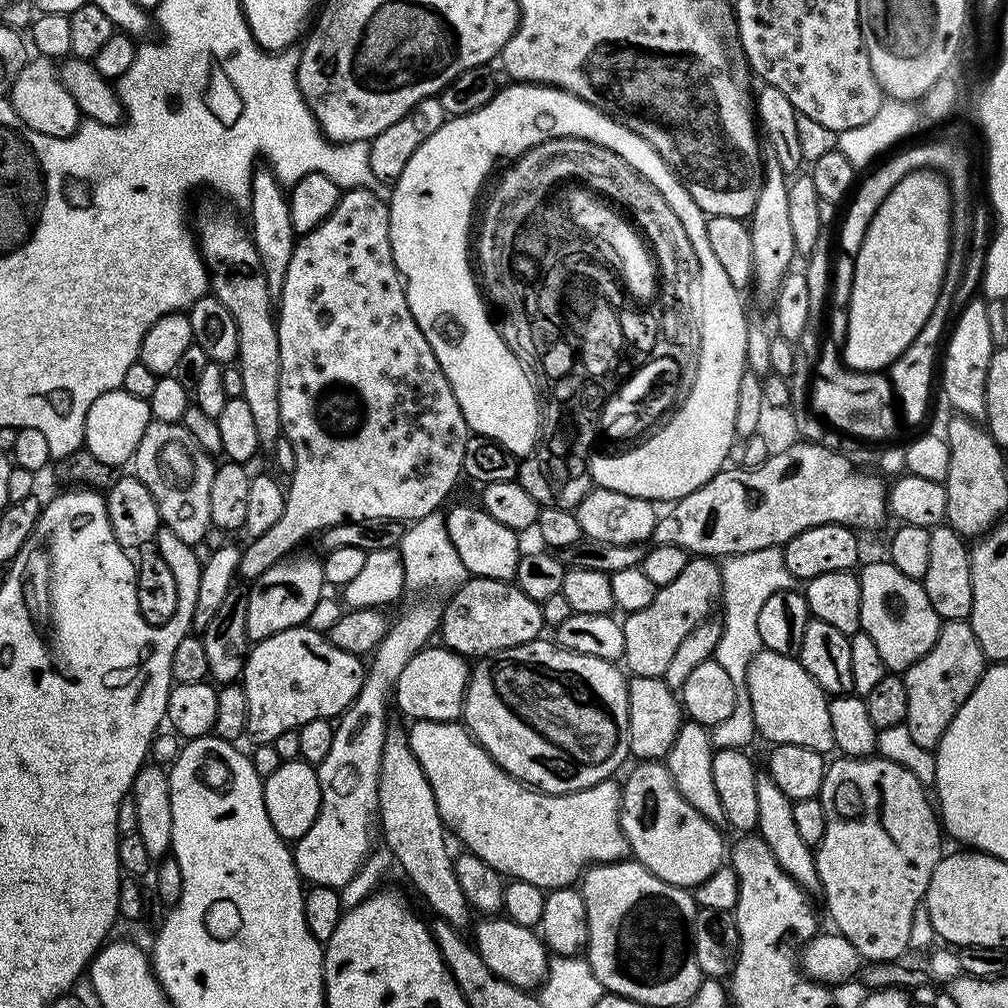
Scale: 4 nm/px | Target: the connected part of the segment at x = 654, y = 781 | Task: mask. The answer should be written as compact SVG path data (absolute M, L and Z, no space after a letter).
M640 762L637 768L628 776L628 781L623 781L622 795L620 798L620 828L624 831L627 847L632 847L631 855L644 864L662 882L670 882L679 888L695 890L702 882L714 874L714 870L722 867L726 860L726 844L720 837L721 829L712 824L674 786L668 773L667 763Z

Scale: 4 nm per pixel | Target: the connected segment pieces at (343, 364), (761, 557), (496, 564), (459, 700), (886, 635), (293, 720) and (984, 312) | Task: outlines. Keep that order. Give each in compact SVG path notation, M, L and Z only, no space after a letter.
M368 186L347 189L337 201L331 214L317 228L303 233L297 239L296 249L290 258L290 270L286 270L286 282L278 298L278 315L275 317L280 351L278 406L282 406L282 426L284 427L282 434L294 446L296 470L290 476L292 489L287 489L281 520L275 522L270 530L266 530L266 534L248 542L252 544L243 545L238 572L241 577L244 575L248 582L257 580L276 563L291 557L297 551L295 548L307 536L315 537L330 526L374 520L415 522L426 518L432 512L440 512L444 508L442 507L444 499L451 494L456 479L461 479L464 470L462 453L466 450L470 429L458 406L458 398L454 398L454 390L450 390L450 382L446 374L442 374L442 366L438 366L438 358L434 358L434 350L430 350L430 342L426 342L426 334L418 330L418 322L414 322L414 314L410 314L410 306L404 293L404 277L396 269L392 253L388 225L389 205L385 201L383 204L371 192L372 190Z
M768 547L766 550L748 551L746 554L725 557L721 563L720 579L722 604L724 600L723 630L718 646L713 652L713 659L716 659L733 681L735 704L730 717L710 730L712 745L715 749L747 749L757 733L750 701L748 670L750 662L763 649L758 633L759 611L762 610L763 603L774 593L791 587L794 578L786 568L783 551L780 548Z
M460 504L445 513L447 532L454 543L458 556L462 559L465 571L472 576L494 578L498 581L513 581L517 563L522 555L519 535L502 522L495 521L483 508Z
M443 646L424 648L406 664L394 689L394 702L410 720L457 721L463 715L465 690L471 676L469 661Z
M884 558L866 564L858 572L862 590L860 631L870 634L889 673L904 674L935 645L942 625L941 618L934 606L930 606L930 598L926 598L921 581L906 578L902 570Z
M307 626L282 630L255 641L244 662L242 677L249 703L247 735L252 735L257 745L272 744L287 732L295 733L306 722L339 717L356 700L365 675L361 657L338 650L325 633Z
M983 299L972 300L960 312L956 325L951 325L952 337L947 337L948 349L942 352L942 366L944 362L944 396L956 407L955 411L966 417L967 420L977 422L983 421L986 417L986 374L990 370L990 358L996 351L997 344L992 340L990 334L990 318L988 317L988 306Z

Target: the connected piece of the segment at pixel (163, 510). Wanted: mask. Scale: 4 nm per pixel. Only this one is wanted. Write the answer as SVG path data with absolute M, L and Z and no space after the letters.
M153 419L152 423L146 426L146 434L142 434L142 442L138 442L135 464L134 475L142 482L142 486L146 486L146 490L150 490L150 494L154 494L154 502L158 502L161 525L178 538L182 538L182 542L199 545L199 540L203 541L212 528L210 486L214 483L217 461L198 444L193 434L190 434L182 423L171 424Z

